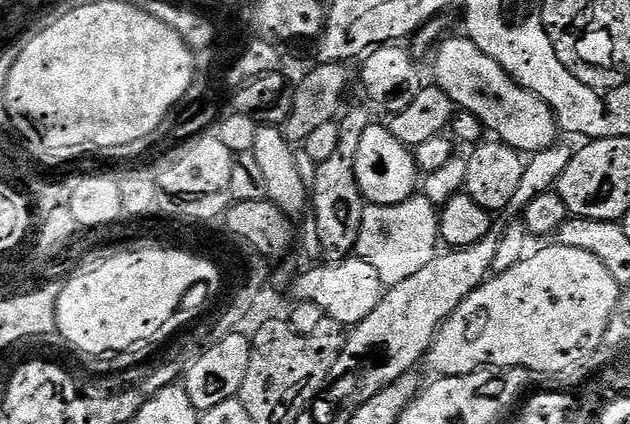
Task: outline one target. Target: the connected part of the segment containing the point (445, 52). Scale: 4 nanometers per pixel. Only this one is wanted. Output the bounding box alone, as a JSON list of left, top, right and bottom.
[433,37,559,153]

